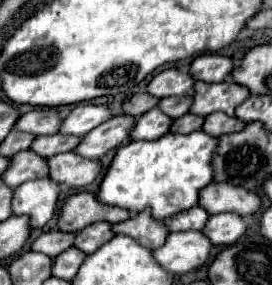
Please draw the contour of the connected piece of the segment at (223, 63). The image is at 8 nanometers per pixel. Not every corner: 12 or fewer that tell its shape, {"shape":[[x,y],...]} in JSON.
{"shape":[[203,54],[191,62],[189,74],[211,84],[233,70],[231,58]]}

